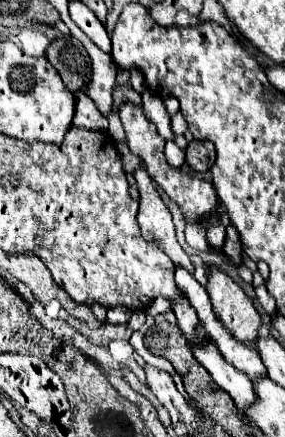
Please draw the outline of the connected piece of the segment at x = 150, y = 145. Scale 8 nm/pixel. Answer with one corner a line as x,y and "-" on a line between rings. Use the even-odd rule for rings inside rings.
124,103
118,111
120,119
122,119
122,125
124,125
124,131
126,131
126,143
130,147
132,153
136,153
142,163
144,163
144,169
148,171
148,175
152,177
152,181
164,189
164,193
180,207
182,215
184,215
184,221
186,223
204,223
206,219
212,217
212,213
218,209
218,195
214,191
214,185
206,179
198,179
198,177
190,177
186,173
182,173
180,169
174,169
168,161
166,161
166,155
164,155
164,139
158,135
154,123
150,123
144,113
142,113
142,107
136,107
132,103

